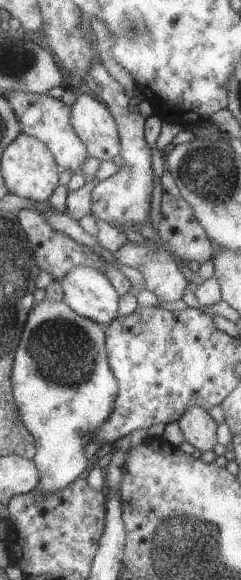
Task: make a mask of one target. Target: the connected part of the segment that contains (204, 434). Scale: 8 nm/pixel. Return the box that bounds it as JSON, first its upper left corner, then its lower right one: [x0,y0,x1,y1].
[180,406,219,453]

